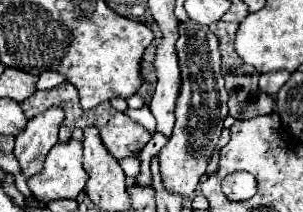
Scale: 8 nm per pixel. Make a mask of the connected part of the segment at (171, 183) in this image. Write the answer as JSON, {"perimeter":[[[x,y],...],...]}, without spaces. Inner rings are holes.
{"perimeter":[[[189,20],[179,26],[179,34],[177,54],[183,74],[183,90],[175,106],[175,128],[169,142],[159,152],[159,162],[165,190],[179,196],[193,196],[221,136],[223,118],[227,116],[227,92],[221,76],[217,38],[209,26]]]}

